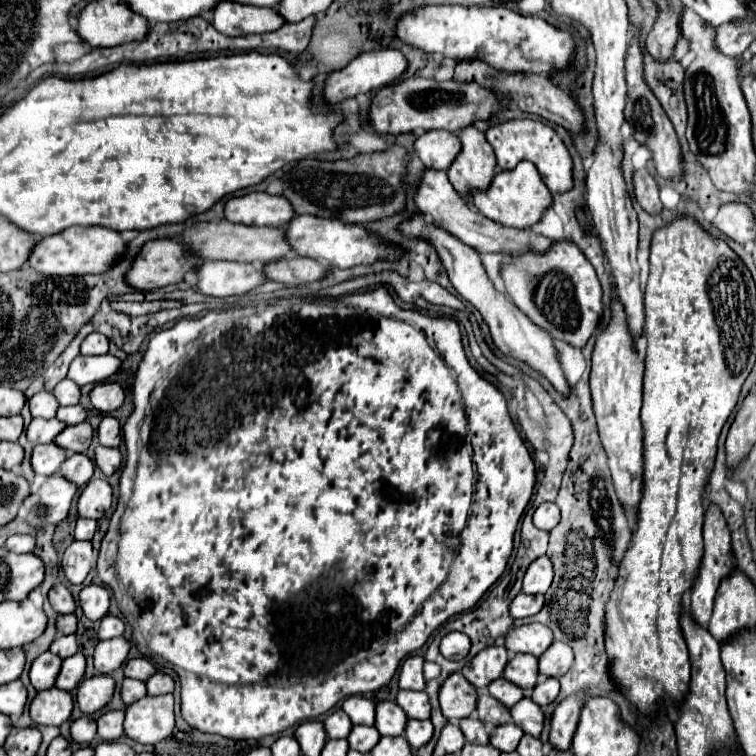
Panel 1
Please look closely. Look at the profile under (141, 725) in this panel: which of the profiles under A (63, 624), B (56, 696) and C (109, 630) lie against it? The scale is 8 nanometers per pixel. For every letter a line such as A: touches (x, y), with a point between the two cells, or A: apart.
A: apart
B: apart
C: apart

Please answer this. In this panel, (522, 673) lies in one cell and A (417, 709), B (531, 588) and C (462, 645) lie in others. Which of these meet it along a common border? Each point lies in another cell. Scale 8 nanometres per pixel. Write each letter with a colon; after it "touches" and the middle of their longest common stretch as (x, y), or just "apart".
A: apart
B: apart
C: apart

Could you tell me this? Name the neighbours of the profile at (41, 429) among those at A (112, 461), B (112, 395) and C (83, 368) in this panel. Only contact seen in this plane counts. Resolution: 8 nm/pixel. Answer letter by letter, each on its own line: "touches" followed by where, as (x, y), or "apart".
A: apart
B: apart
C: apart

